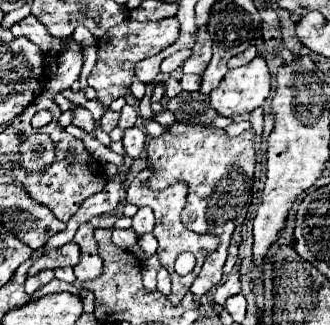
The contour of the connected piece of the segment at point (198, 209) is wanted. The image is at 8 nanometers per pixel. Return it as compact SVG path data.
M175 123L161 137L149 141L147 147L147 169L151 171L151 177L147 179L149 189L161 191L177 181L183 181L189 187L187 205L181 213L183 223L187 223L189 229L203 229L205 233L213 233L221 241L221 245L213 253L209 253L209 257L201 267L201 273L191 285L197 303L221 281L223 277L221 269L227 259L231 233L237 225L243 223L247 215L255 167L253 137L255 133L251 129L241 133L239 137L227 137L221 129L215 127Z

